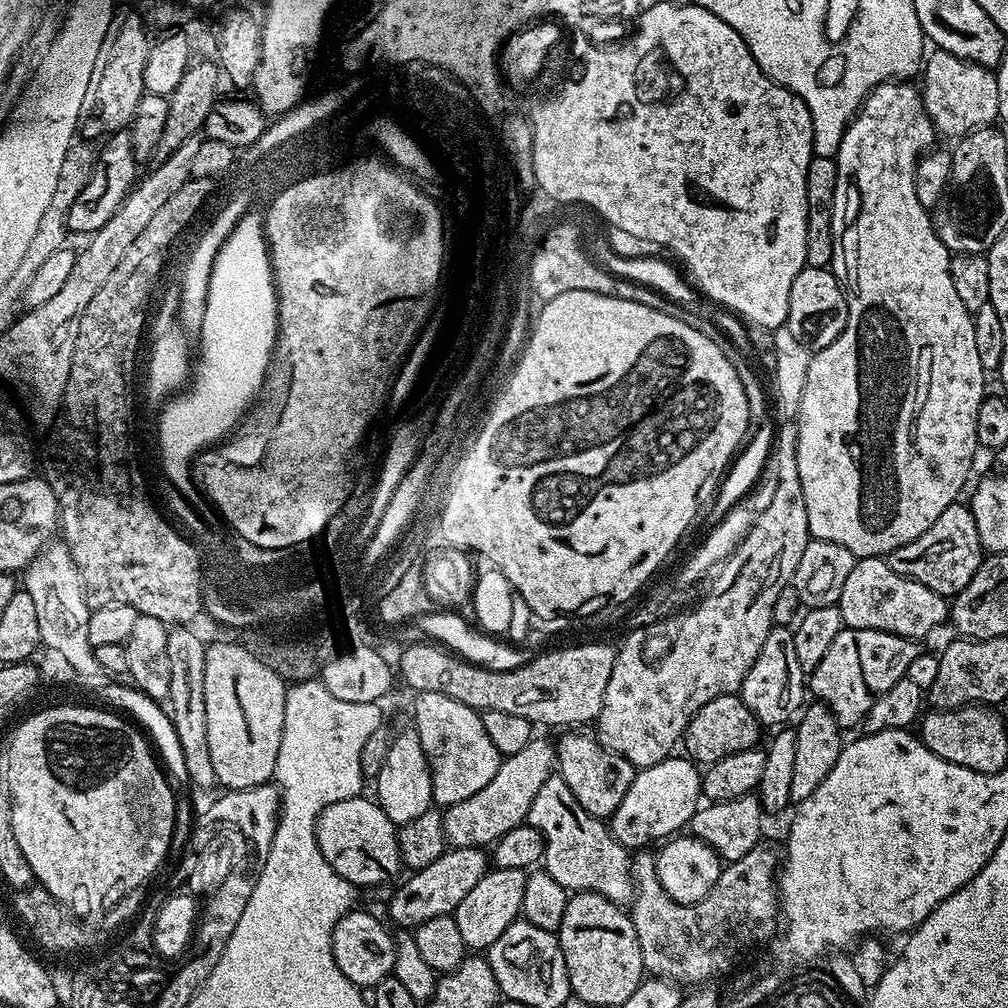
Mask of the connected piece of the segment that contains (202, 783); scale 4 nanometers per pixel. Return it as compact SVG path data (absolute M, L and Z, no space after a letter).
M176 626L168 632L166 651L170 656L170 690L166 699L170 709L174 730L182 744L182 753L189 770L189 781L200 788L208 788L217 783L214 762L210 758L210 742L206 738L206 694L204 693L204 649L205 641L200 641L188 626Z

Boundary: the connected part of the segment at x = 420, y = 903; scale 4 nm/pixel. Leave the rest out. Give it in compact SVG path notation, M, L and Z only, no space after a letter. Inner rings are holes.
M483 847L448 848L438 860L410 875L412 877L397 890L388 908L390 916L398 924L397 927L415 928L422 922L429 921L430 918L451 915L461 904L462 898L466 898L466 894L470 894L470 890L474 890L474 886L478 886L478 882L482 882L484 873L489 871L489 868L490 860Z

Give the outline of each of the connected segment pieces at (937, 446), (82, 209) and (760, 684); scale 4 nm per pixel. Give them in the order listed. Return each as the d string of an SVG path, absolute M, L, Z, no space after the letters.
M890 80L887 84L880 84L864 100L859 112L853 117L834 157L839 168L842 190L844 188L845 194L848 195L844 200L844 216L852 220L852 225L838 236L838 256L840 260L844 259L842 276L848 291L848 321L842 334L833 344L819 349L812 356L806 386L800 399L800 411L794 422L797 437L796 461L802 482L802 494L806 498L808 535L813 540L825 540L838 546L846 546L846 550L850 550L857 558L887 557L888 553L926 534L926 530L934 526L938 514L942 514L946 506L957 503L959 496L956 495L963 490L964 483L968 480L968 471L972 468L972 459L975 458L976 452L978 453L978 406L982 406L986 395L986 371L981 359L978 358L975 346L973 313L968 312L966 306L962 306L962 298L958 298L958 290L954 290L954 278L950 274L952 256L936 233L929 209L922 206L916 193L916 165L935 145L932 143L938 140L938 133L932 124L930 114L926 114L921 89L917 85L915 88L914 85L915 83L902 80Z
M131 131L111 133L103 144L104 149L98 152L98 166L93 167L91 178L68 212L67 227L73 233L76 231L91 234L102 230L102 226L106 226L106 222L110 222L110 218L114 218L116 211L124 205L124 199L137 183L138 161Z
M773 626L766 642L762 642L762 650L754 666L750 666L742 682L738 693L740 701L753 712L761 725L784 726L805 707L804 692L806 696L806 673L802 666L798 666L794 631L788 626Z

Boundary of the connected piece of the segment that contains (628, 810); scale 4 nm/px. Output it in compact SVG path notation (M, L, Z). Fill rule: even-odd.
M671 756L650 768L639 769L630 790L618 806L618 810L610 818L612 834L624 848L629 850L640 850L650 846L648 844L669 839L672 835L679 833L687 827L702 802L703 779L701 769L696 762L689 757Z

